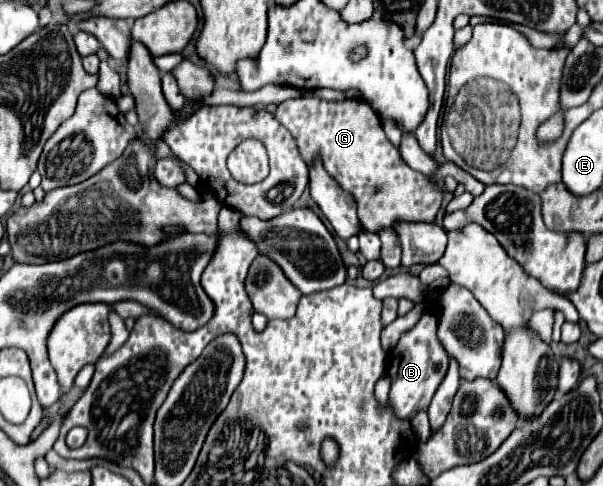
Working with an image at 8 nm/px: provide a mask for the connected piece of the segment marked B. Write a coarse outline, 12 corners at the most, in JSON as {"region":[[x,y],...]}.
{"region":[[431,313],[387,355],[389,407],[411,421],[427,411],[449,355]]}

